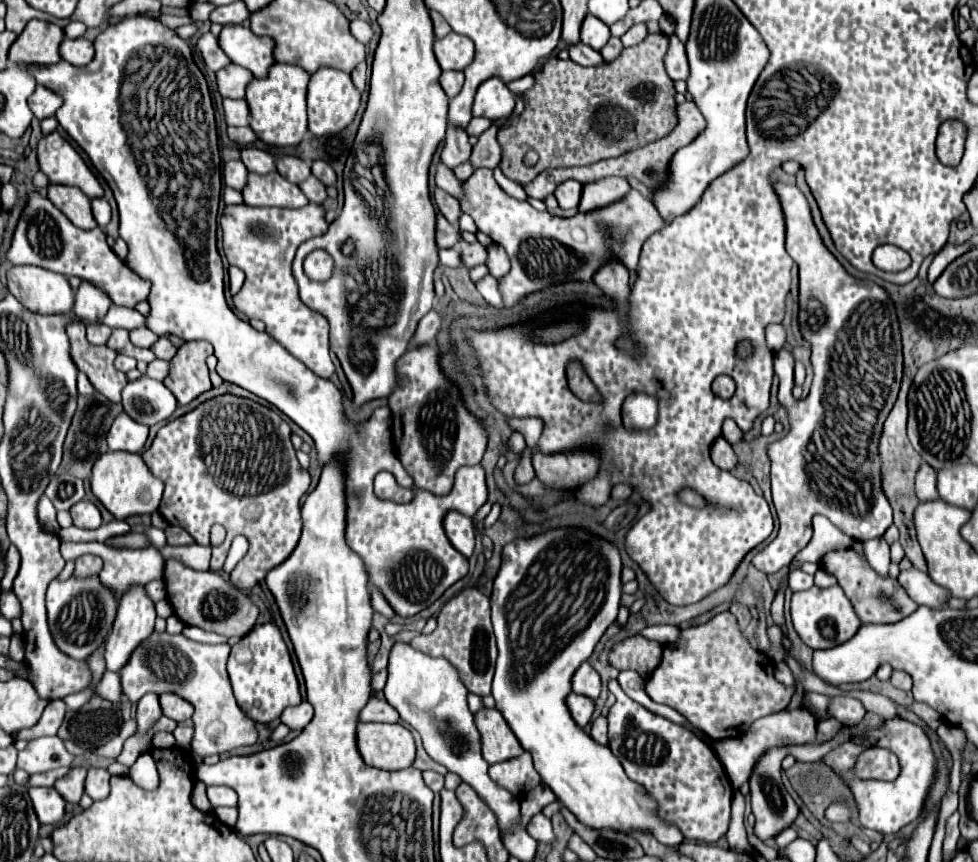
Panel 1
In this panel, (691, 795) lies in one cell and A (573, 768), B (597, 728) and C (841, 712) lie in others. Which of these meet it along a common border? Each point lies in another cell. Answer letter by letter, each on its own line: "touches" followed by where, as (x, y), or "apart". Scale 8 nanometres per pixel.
A: touches (646, 791)
B: touches (607, 730)
C: apart

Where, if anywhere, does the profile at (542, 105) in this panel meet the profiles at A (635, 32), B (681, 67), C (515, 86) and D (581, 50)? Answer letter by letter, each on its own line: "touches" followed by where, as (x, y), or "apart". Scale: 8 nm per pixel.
A: touches (637, 43)
B: touches (663, 61)
C: touches (530, 86)
D: touches (583, 65)

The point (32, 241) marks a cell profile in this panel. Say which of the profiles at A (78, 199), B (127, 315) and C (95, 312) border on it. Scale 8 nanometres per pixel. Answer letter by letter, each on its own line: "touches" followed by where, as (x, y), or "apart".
A: touches (66, 215)
B: touches (123, 305)
C: touches (100, 287)

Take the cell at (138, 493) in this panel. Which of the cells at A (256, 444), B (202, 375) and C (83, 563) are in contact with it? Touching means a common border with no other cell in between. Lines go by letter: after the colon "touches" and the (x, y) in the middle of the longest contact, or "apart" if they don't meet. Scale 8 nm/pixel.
A: touches (156, 477)
B: apart
C: apart

